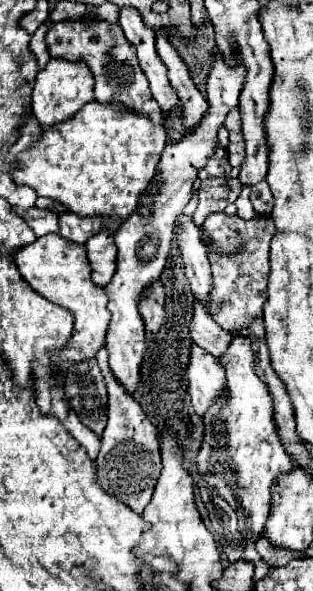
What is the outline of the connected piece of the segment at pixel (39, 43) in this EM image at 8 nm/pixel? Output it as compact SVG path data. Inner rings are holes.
M47 20L45 24L41 24L41 28L37 28L37 32L33 34L31 44L29 44L31 52L33 52L33 54L37 56L37 60L39 60L39 68L45 68L45 64L51 60L49 50L47 50L47 42L45 42L45 36L47 36L47 32L49 32L49 26L51 26L49 20Z

